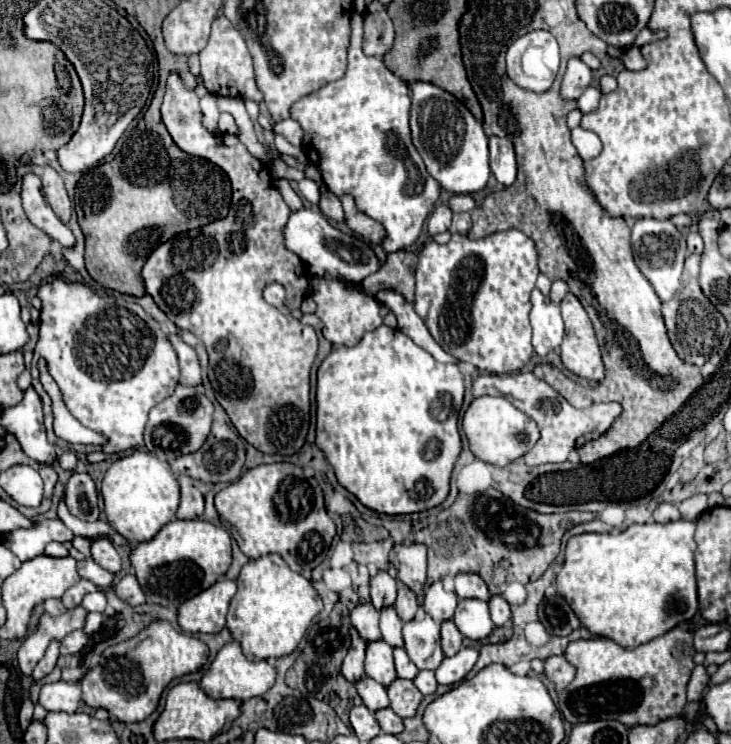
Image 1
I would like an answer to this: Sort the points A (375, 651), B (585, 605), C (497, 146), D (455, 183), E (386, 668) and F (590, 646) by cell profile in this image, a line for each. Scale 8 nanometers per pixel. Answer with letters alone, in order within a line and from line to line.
A E
B
C
D
F

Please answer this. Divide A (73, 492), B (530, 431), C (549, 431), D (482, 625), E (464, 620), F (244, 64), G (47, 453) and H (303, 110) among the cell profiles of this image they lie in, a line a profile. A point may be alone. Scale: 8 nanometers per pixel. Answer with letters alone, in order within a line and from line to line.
A
B
C
D E
F
G
H

